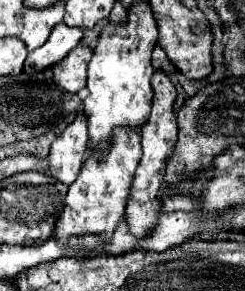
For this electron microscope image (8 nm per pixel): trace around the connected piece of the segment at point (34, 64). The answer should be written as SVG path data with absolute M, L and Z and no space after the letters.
M65 23L55 25L55 29L51 31L51 37L45 41L45 45L27 55L23 71L37 73L37 71L43 71L43 69L59 63L61 59L67 57L67 53L71 53L79 45L81 39L83 39L81 29L67 27Z

